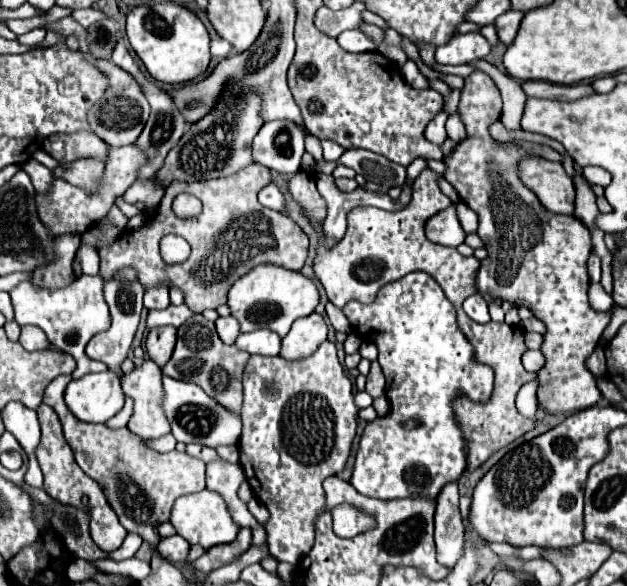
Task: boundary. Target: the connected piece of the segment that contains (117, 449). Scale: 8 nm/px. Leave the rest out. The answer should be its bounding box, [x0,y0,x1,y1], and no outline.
[43,376,205,548]

